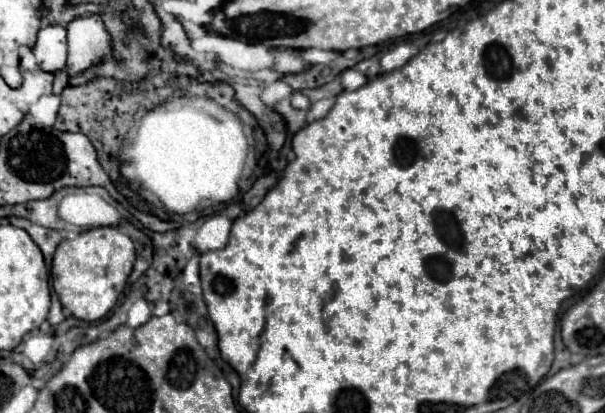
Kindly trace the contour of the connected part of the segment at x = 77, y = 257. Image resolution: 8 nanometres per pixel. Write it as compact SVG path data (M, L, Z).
M115 226L93 228L77 234L75 238L63 240L53 256L51 278L53 290L57 292L61 304L79 320L95 322L107 316L117 304L127 278L133 270L135 246L133 240Z

